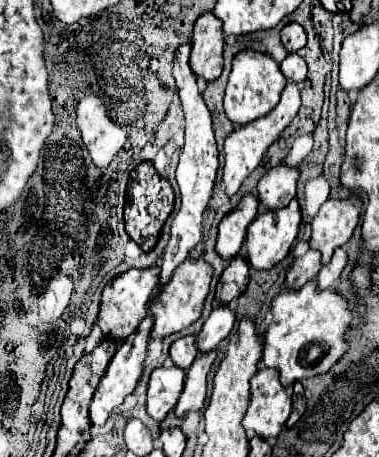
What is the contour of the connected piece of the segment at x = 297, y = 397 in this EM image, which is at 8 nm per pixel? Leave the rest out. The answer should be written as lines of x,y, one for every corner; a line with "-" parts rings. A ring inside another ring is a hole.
294,383
294,393
292,393
292,405
294,405
294,409
292,409
292,415
288,417
288,421
286,421
286,427
292,427
298,419
300,419
300,415
304,413
304,407
306,407
306,399
304,399
304,389
302,389
302,385
300,383

